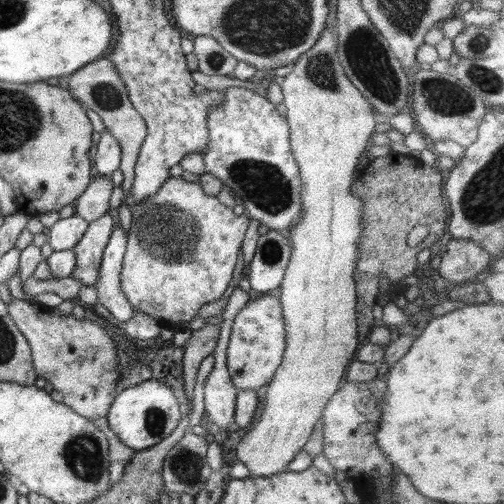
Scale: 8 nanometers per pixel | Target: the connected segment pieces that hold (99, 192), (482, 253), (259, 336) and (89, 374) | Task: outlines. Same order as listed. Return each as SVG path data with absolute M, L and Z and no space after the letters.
M98 176L90 181L74 202L75 215L90 223L106 214L110 210L109 200L113 188L110 177Z
M452 239L439 250L439 273L452 284L475 279L488 264L491 254L473 240Z
M253 294L234 318L226 354L227 368L237 391L257 391L267 385L282 363L286 347L286 328L280 299Z
M13 296L7 311L31 348L36 375L45 378L62 393L62 403L86 418L108 416L123 370L118 359L118 346L107 330L88 316L82 320L73 317L74 313L68 317L59 316L54 313L54 308Z

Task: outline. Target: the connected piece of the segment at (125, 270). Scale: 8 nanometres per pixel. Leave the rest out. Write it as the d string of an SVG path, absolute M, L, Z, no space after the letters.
M182 177L166 179L152 196L131 208L131 212L127 249L120 271L121 291L135 310L149 314L160 325L173 330L184 328L196 318L202 306L218 300L226 292L249 227L249 216L236 215L218 197L208 196L198 182L188 182Z

